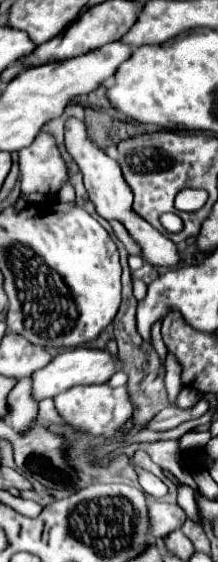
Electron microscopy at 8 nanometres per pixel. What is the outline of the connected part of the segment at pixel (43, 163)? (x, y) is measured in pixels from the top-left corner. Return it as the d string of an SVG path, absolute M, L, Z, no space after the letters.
M39 133L35 141L19 151L19 173L21 173L21 191L23 193L59 193L61 185L69 179L65 161L55 145L55 139L47 133Z

